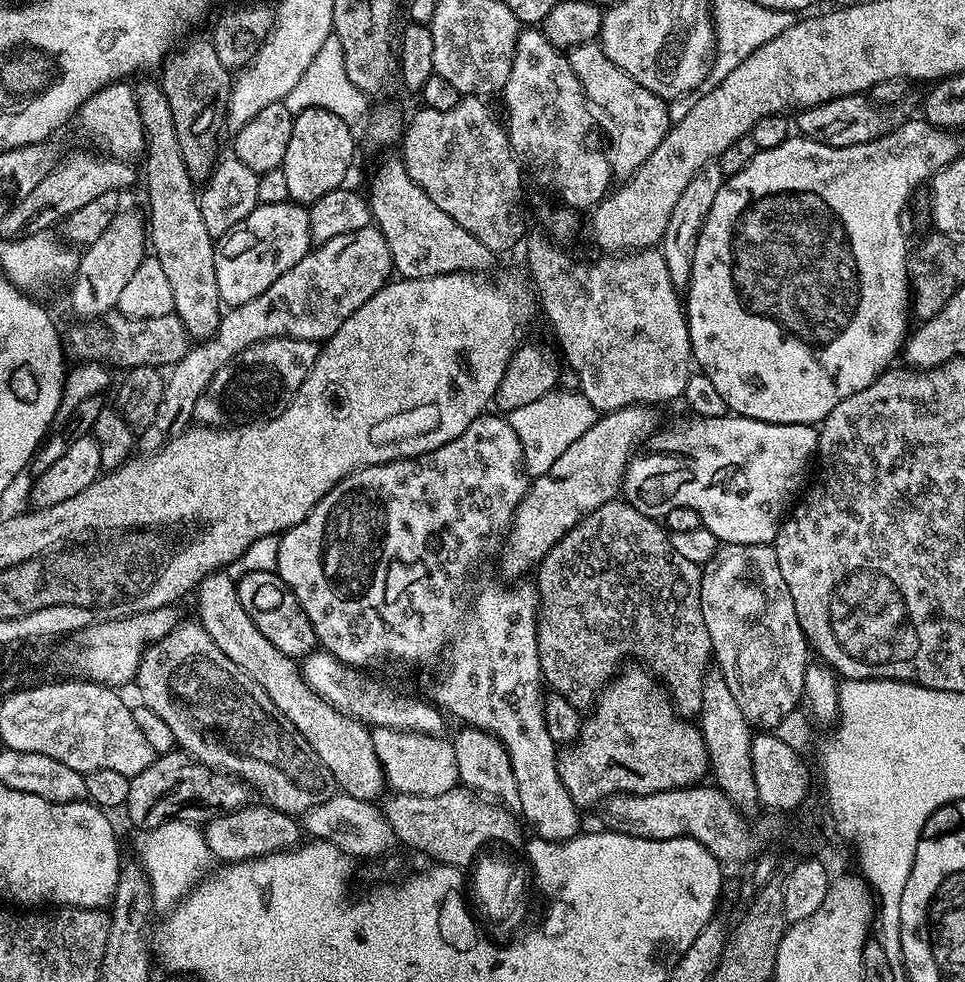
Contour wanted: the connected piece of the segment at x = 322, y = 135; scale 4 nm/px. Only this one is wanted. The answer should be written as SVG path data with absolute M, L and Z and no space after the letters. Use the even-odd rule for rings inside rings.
M310 108L293 115L290 143L286 146L286 158L282 165L286 174L286 186L290 189L289 201L310 206L322 194L341 187L352 168L352 155L356 152L353 129L330 110Z

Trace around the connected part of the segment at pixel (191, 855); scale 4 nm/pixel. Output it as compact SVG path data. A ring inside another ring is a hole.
M168 820L156 828L147 829L143 836L138 863L152 885L155 903L159 907L161 904L164 910L171 909L179 904L205 875L204 867L207 866L208 860L210 861L208 843L197 825L183 820Z

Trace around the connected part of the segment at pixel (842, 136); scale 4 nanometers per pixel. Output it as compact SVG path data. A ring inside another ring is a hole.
M864 94L839 96L830 102L822 102L813 108L803 109L797 115L800 117L794 120L794 124L801 137L817 140L835 148L849 148L871 140L879 140L880 137L890 134L902 123L900 110L896 106L878 104Z

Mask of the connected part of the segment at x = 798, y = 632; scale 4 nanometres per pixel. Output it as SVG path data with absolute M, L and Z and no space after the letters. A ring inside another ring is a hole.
M721 543L716 550L716 557L703 565L700 573L700 605L702 606L702 618L706 630L710 634L712 643L712 655L715 667L721 677L730 688L730 694L734 694L734 702L738 702L738 710L742 710L742 718L751 724L756 730L779 729L783 720L789 719L796 708L796 703L801 703L804 694L804 674L810 663L810 645L804 636L802 626L798 622L798 614L794 606L794 598L790 598L790 590L786 586L786 578L782 578L782 570L778 570L778 558L772 544L725 544Z

